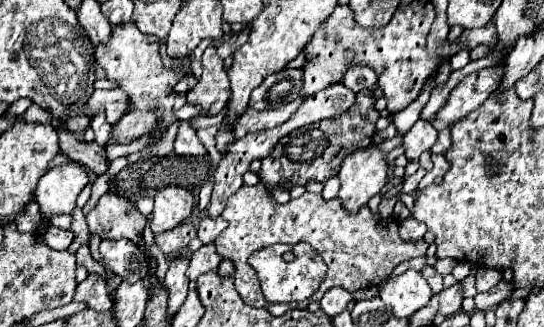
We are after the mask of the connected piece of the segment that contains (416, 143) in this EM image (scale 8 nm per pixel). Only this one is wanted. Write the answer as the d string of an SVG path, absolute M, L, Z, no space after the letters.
M418 119L412 125L412 129L408 133L404 133L404 139L402 139L404 155L408 157L408 161L418 161L418 157L436 143L436 137L438 137L438 133L432 127L432 123Z

